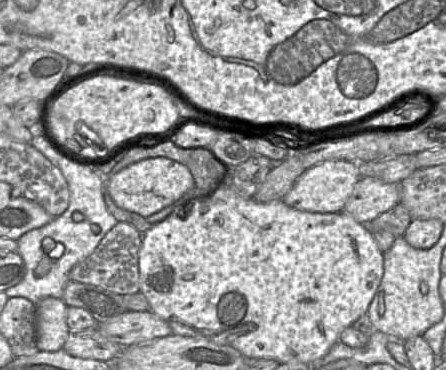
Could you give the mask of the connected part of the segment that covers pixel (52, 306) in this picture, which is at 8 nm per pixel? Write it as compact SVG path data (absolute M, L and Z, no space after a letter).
M54 297L40 300L36 304L35 326L39 351L55 352L62 349L70 334L64 301Z

